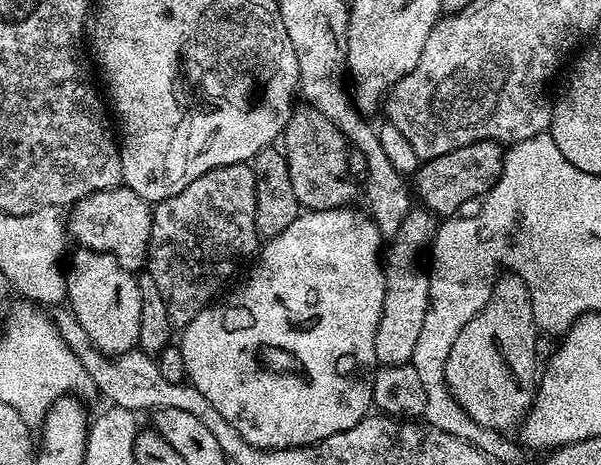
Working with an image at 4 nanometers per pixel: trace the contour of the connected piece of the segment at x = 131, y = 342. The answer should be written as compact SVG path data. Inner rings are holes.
M75 249L74 259L65 271L68 309L88 332L88 340L101 354L113 356L135 349L140 336L140 288L137 277L125 270L110 254Z

